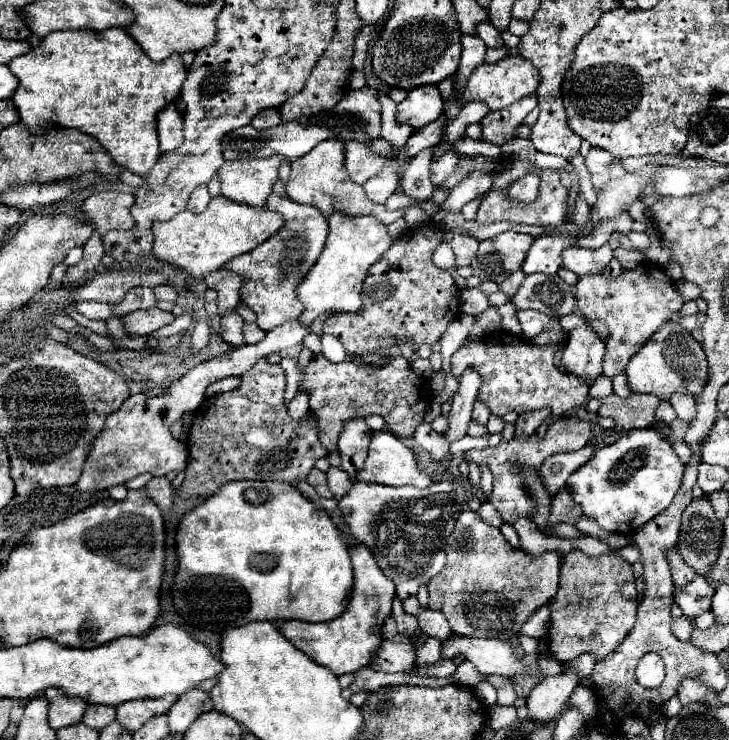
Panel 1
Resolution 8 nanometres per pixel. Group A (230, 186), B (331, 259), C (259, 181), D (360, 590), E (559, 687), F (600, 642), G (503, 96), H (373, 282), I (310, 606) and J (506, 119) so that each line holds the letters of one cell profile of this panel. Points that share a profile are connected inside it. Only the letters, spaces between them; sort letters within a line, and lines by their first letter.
A C
B
D
E
F
G
H
I
J

